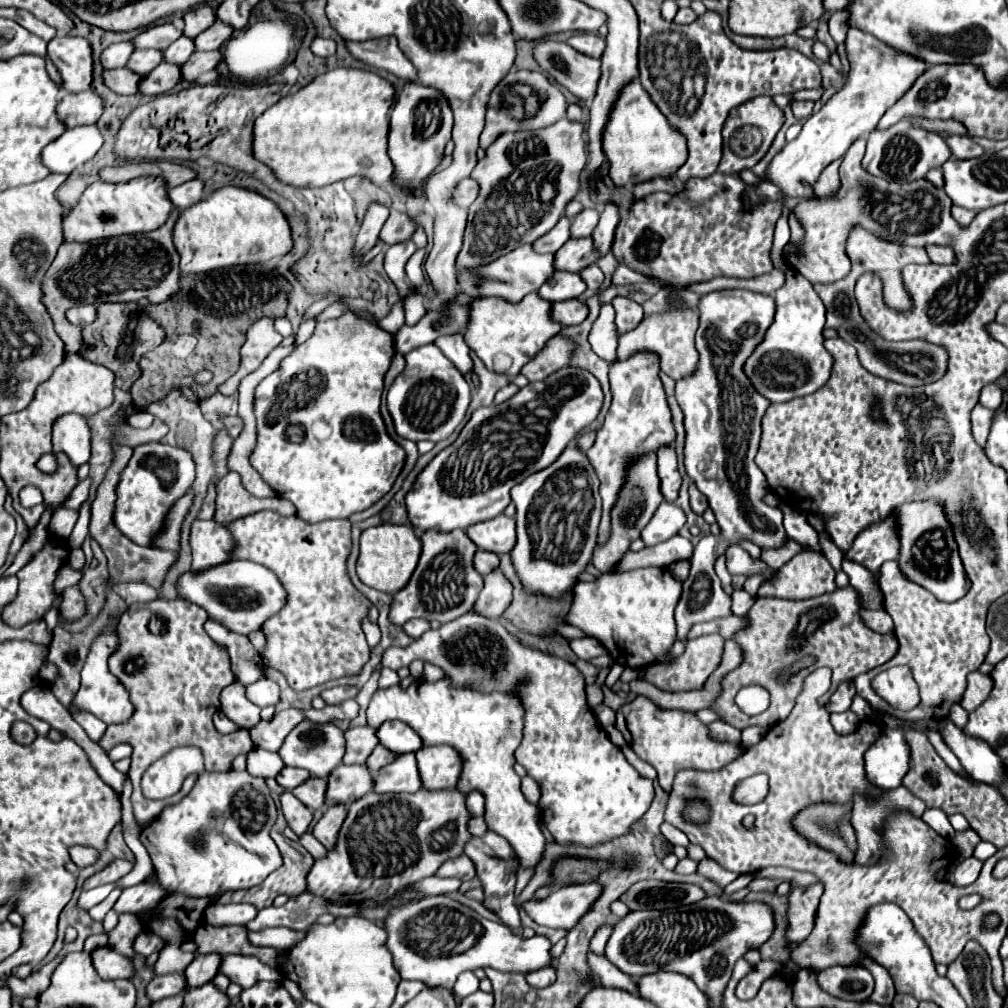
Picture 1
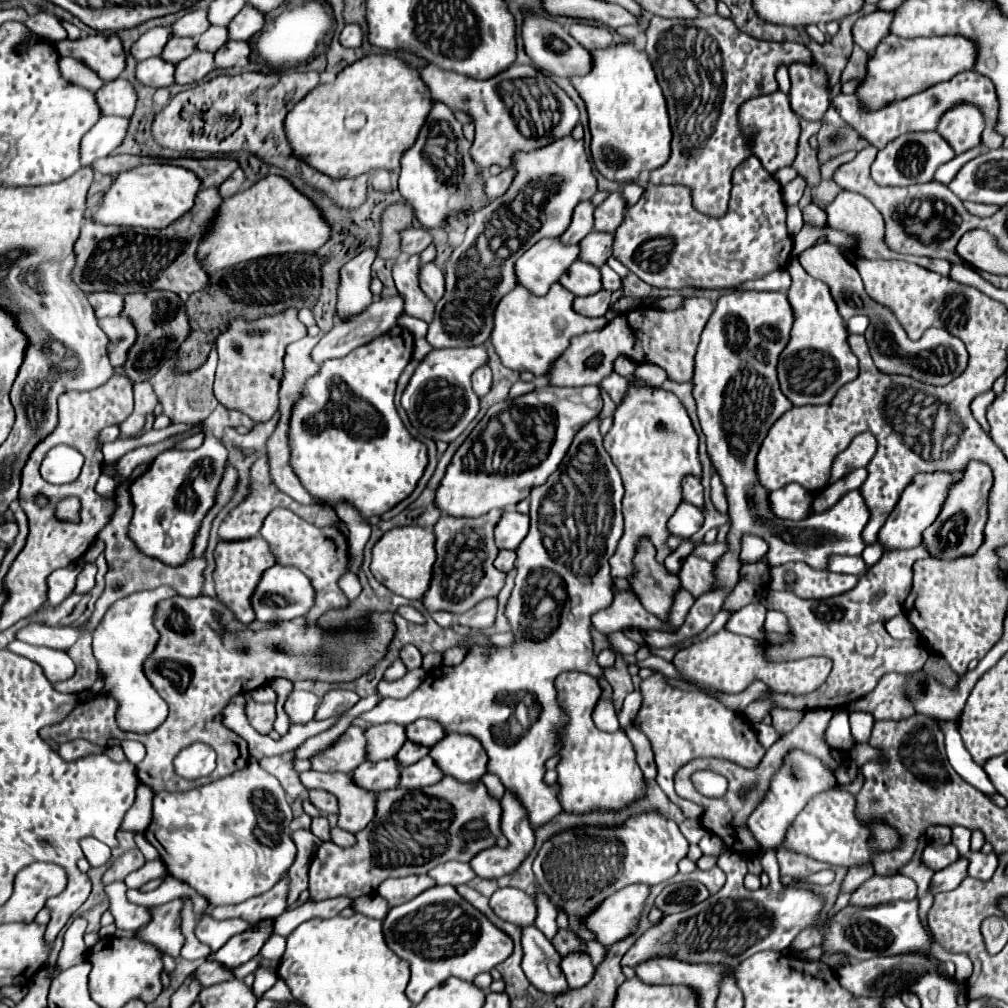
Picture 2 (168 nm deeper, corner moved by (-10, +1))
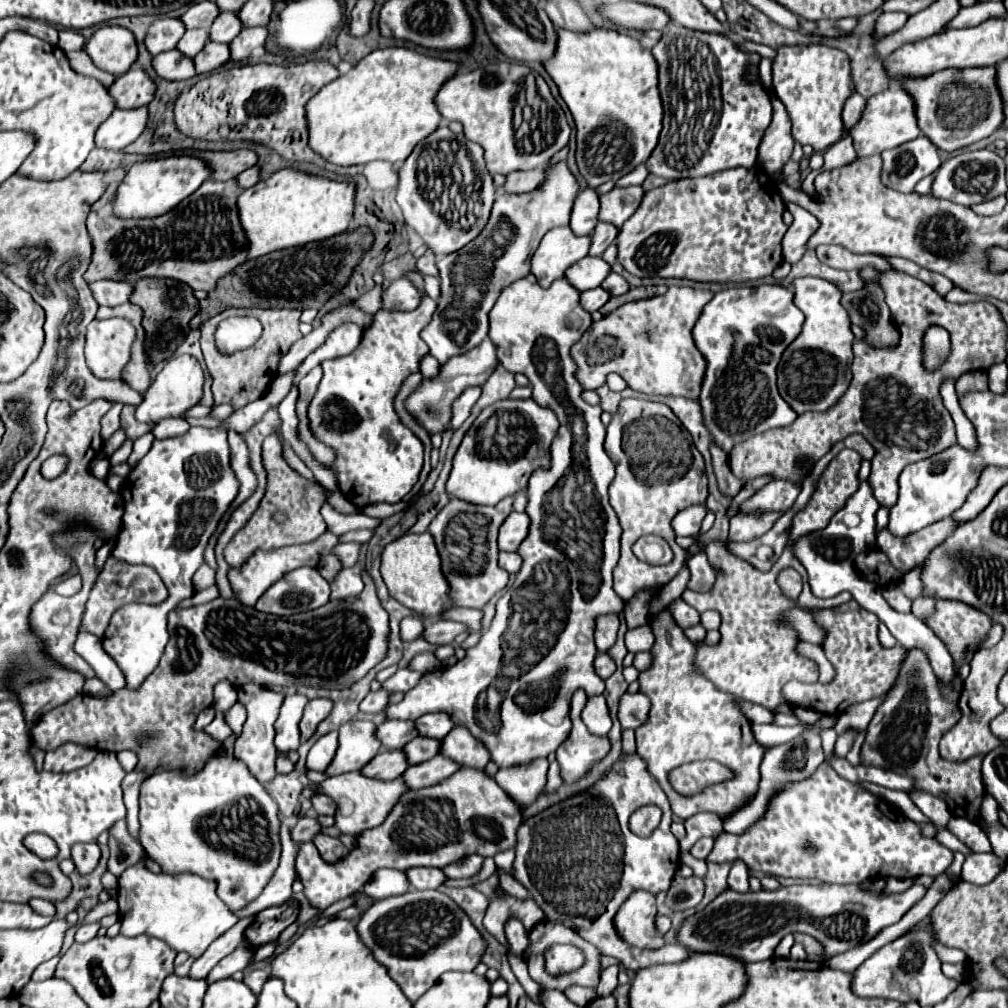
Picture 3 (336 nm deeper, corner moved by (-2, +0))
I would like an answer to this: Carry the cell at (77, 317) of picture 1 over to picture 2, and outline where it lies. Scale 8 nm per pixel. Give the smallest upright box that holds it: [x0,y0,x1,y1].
[88,292,124,318]

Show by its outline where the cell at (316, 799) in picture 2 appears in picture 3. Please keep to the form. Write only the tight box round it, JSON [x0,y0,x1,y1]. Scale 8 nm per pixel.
[312,795,336,815]

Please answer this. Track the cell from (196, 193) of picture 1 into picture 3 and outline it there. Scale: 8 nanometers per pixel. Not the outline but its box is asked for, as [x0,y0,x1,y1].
[236,167,260,189]

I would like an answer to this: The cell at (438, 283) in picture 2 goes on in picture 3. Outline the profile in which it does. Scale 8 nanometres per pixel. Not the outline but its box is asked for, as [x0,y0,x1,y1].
[424,275,440,299]

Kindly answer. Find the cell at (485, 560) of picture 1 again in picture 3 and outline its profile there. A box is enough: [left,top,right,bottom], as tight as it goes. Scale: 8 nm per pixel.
[498,551,522,573]

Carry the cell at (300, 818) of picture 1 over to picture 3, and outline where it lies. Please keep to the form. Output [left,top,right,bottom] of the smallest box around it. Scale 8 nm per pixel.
[314,833,348,861]

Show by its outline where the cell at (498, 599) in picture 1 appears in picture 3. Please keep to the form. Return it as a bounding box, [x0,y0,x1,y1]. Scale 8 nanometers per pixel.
[424,621,468,645]

